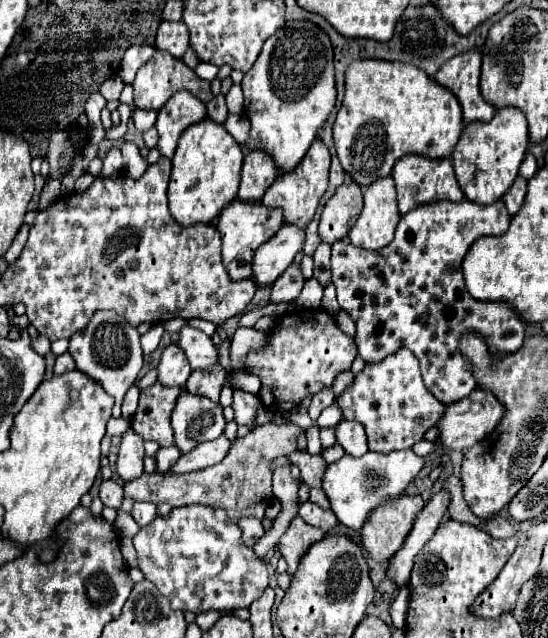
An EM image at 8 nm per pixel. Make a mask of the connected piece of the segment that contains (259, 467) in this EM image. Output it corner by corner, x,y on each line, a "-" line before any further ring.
282,423
282,425
260,425
252,429
248,435
234,441
230,453
222,459
222,463
182,473
182,475
148,475
130,481
130,485
124,485
124,495
132,497
134,501
152,501
152,503
170,503
172,507
188,505
188,503
208,503
214,507
220,507
226,511
230,521
238,521
242,517
256,517
262,519
268,503
272,501
272,469
270,461
278,455
288,455
296,451
296,439
298,435
306,433
306,429
294,425
294,423

